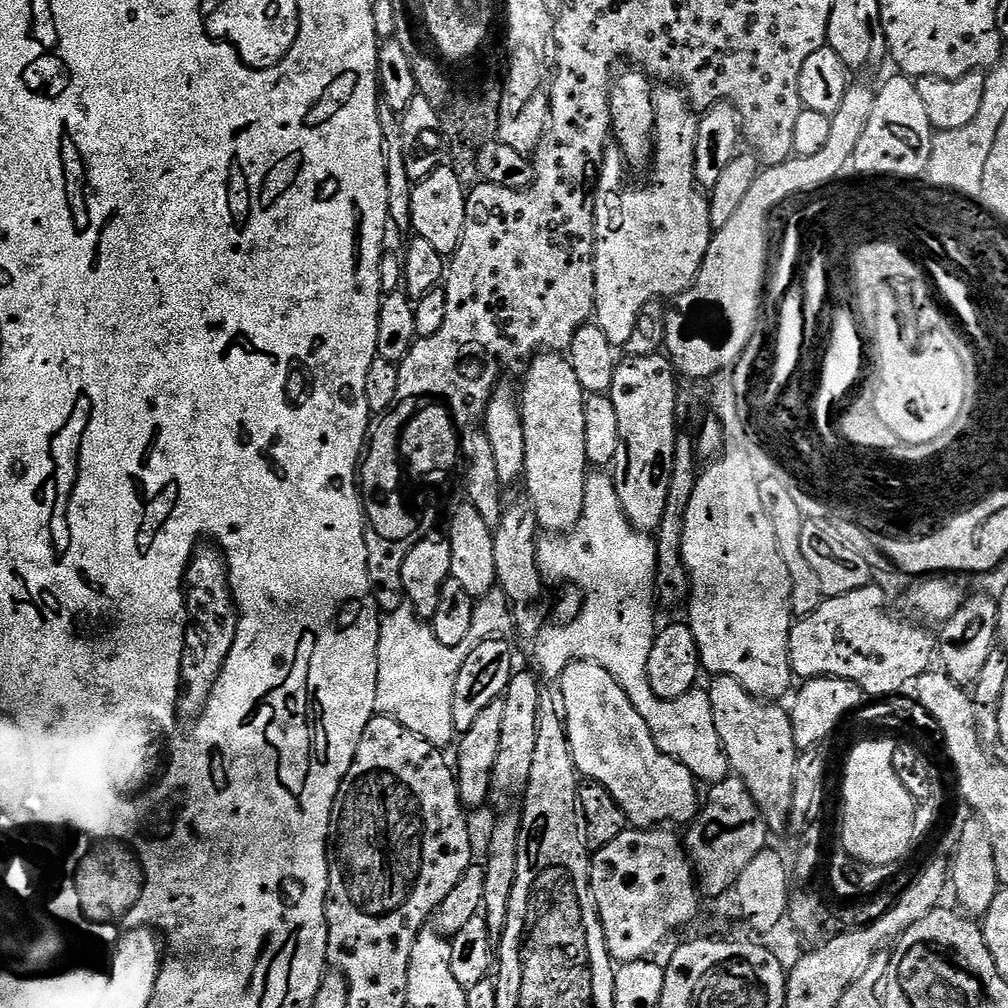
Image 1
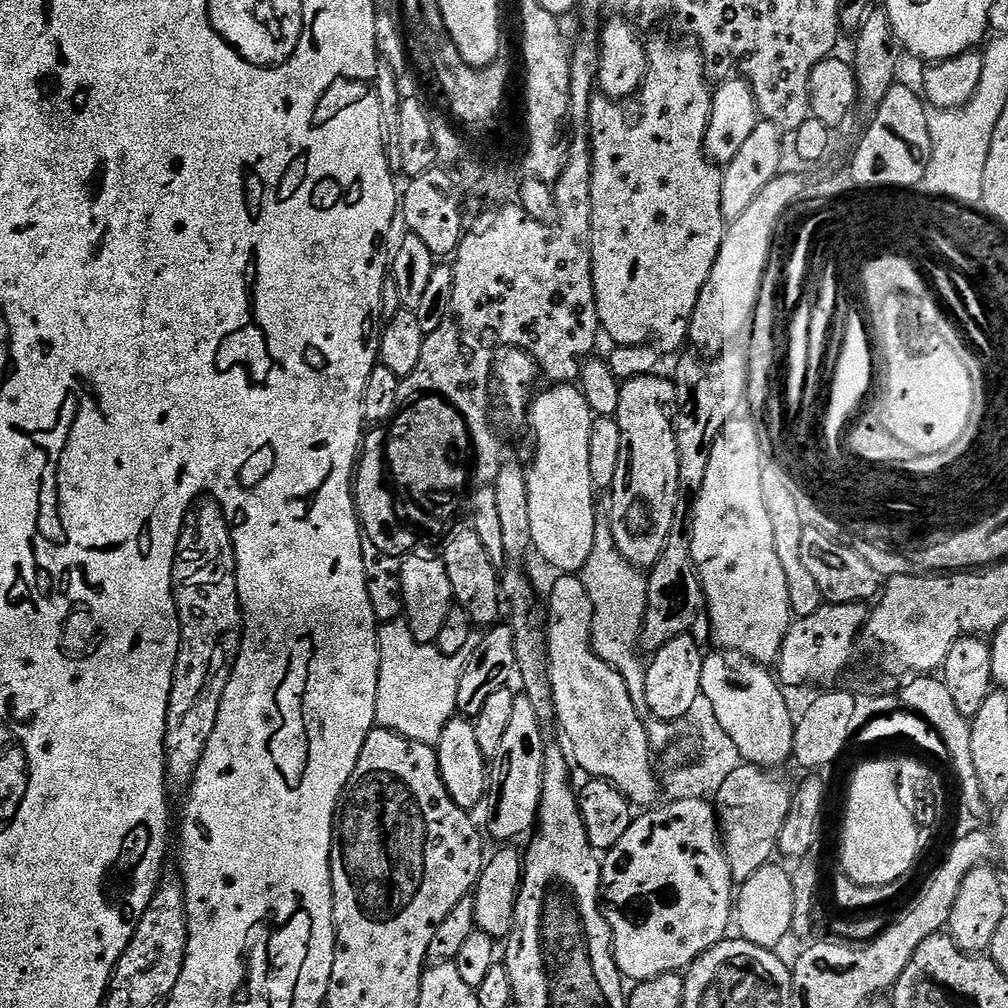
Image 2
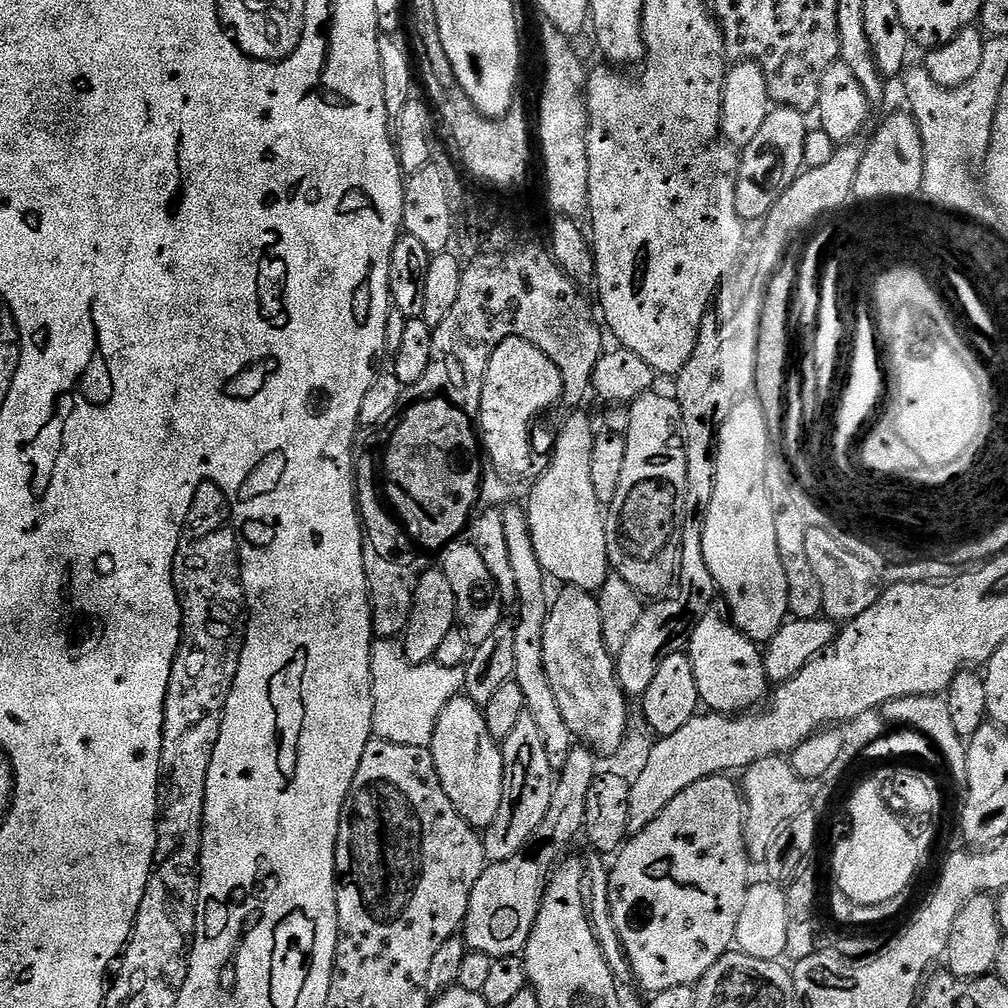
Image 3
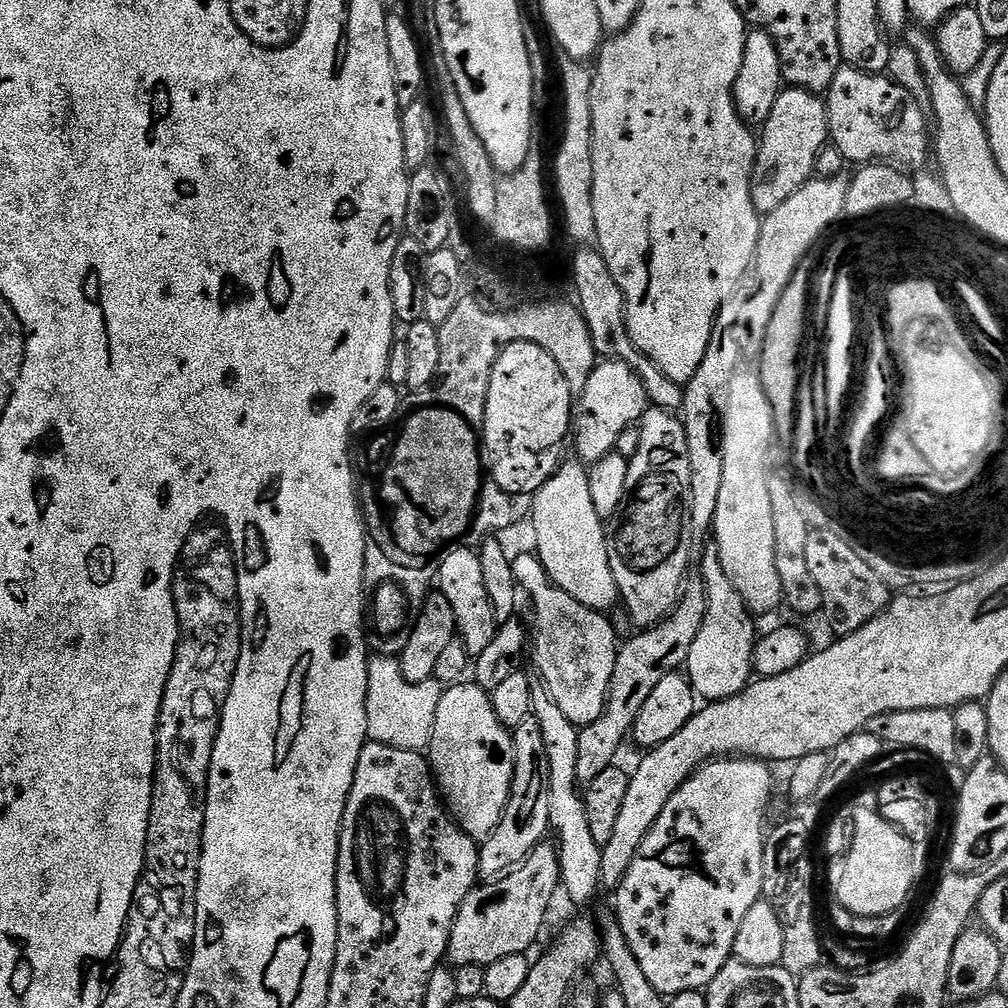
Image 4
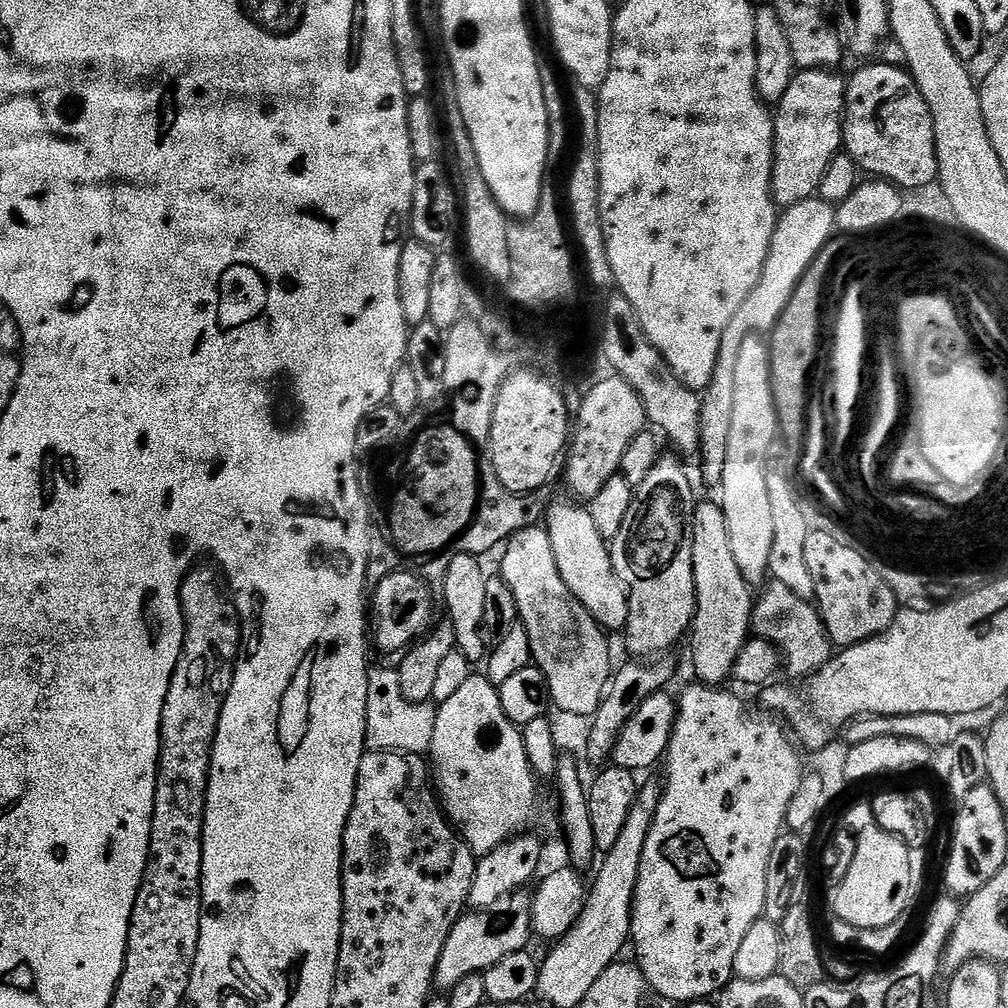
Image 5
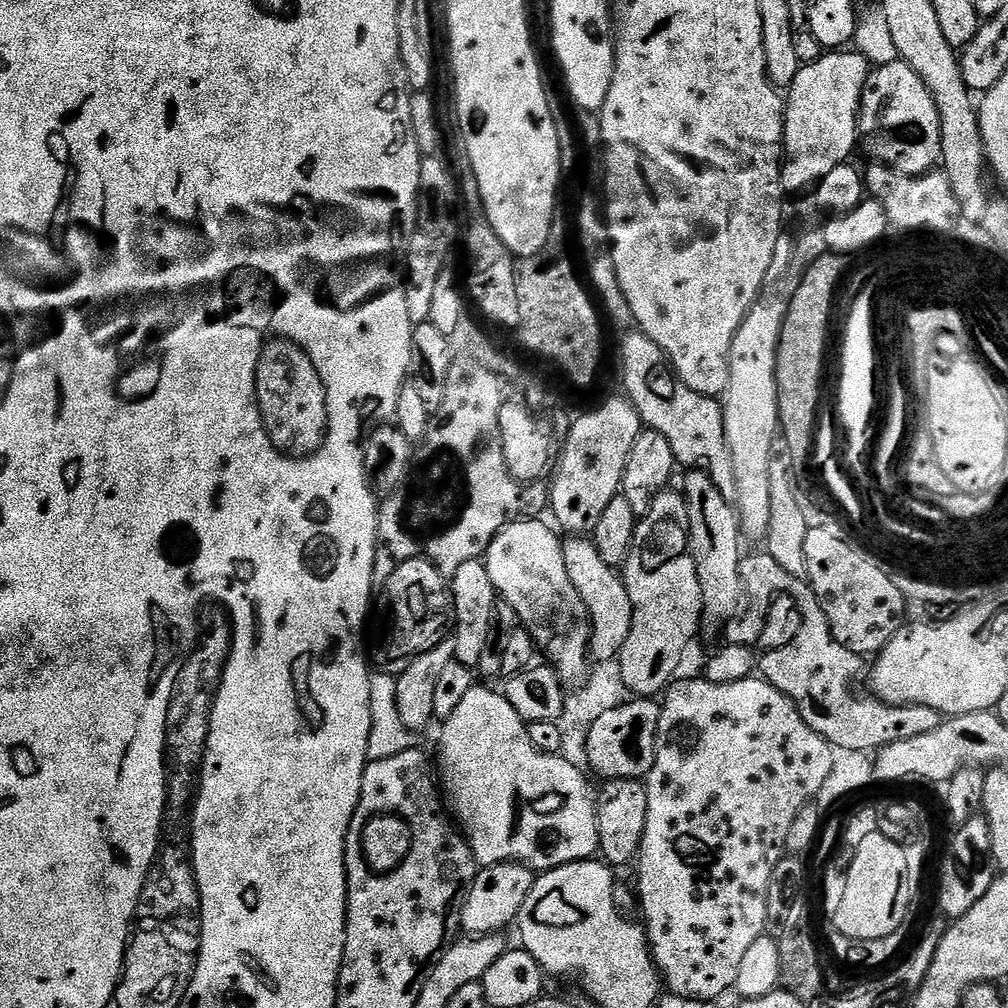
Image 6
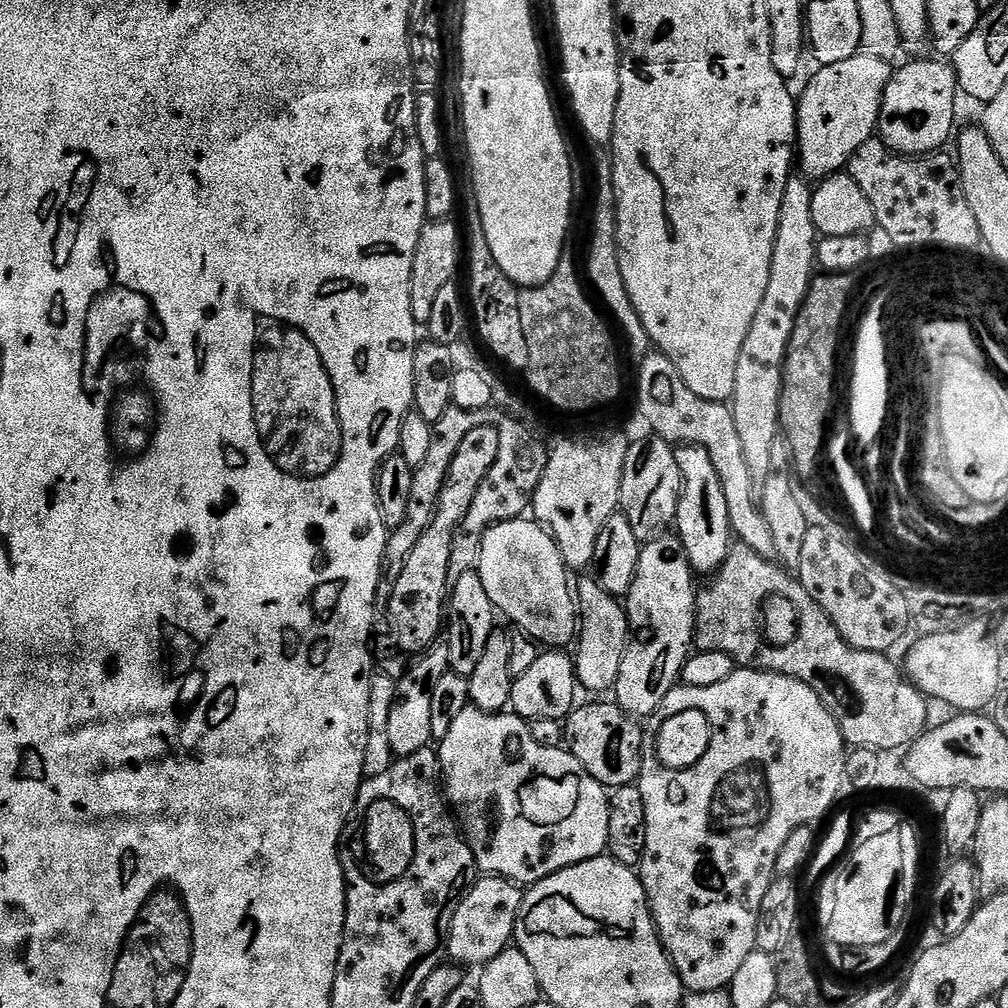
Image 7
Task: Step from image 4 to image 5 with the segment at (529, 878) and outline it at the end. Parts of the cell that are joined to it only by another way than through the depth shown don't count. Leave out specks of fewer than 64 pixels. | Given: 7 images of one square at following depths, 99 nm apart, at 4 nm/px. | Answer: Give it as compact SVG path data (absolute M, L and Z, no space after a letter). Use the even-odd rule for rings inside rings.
M527 891L514 892L492 908L465 911L454 930L450 930L446 946L442 946L436 967L435 987L447 990L458 986L458 982L470 974L487 972L494 962L502 962L506 954L525 951L529 947L528 939L533 939L533 936L532 896Z

